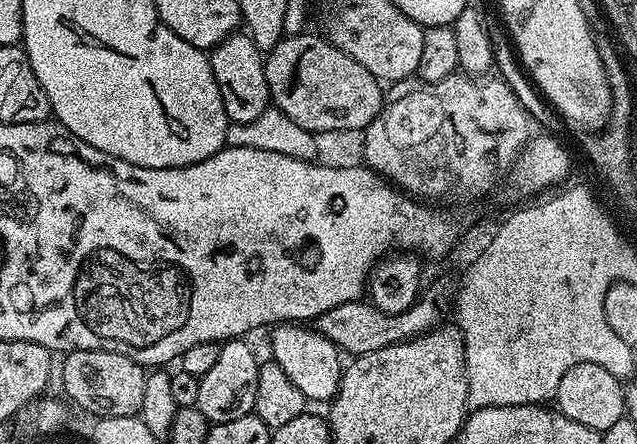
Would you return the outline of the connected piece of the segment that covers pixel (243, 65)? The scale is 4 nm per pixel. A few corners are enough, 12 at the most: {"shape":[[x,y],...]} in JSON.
{"shape":[[245,31],[209,53],[229,123],[271,107],[264,54]]}

